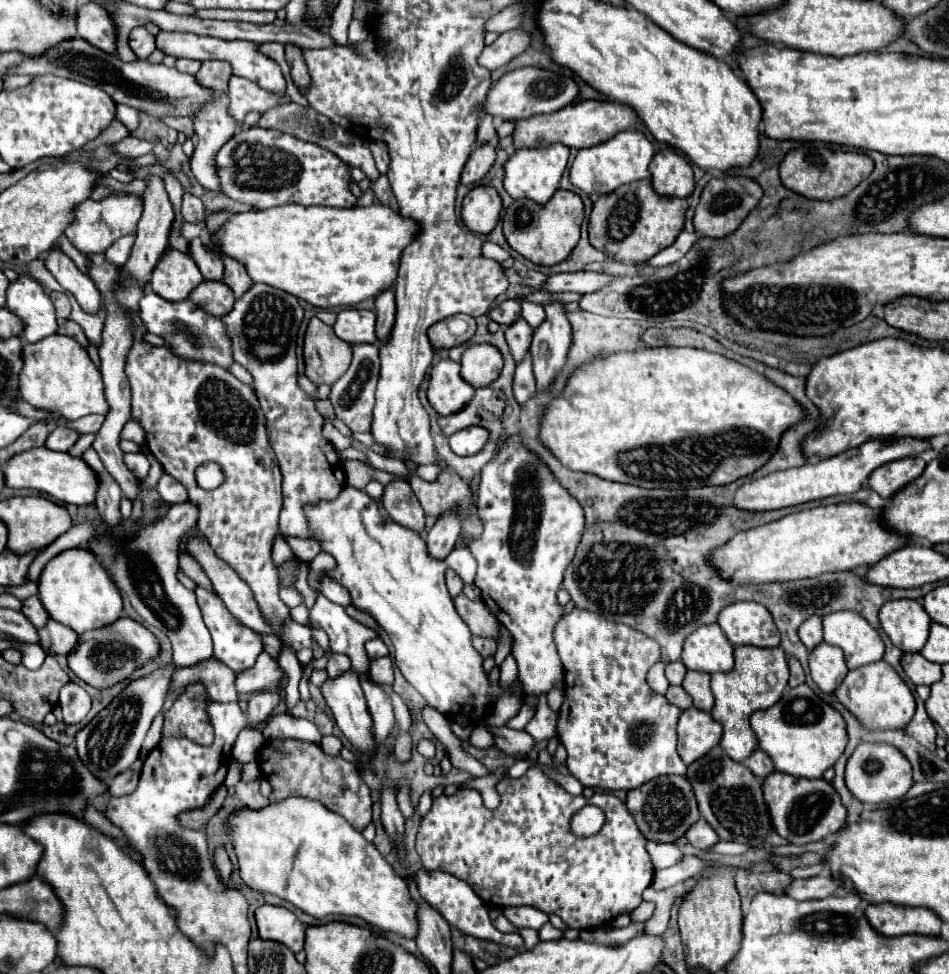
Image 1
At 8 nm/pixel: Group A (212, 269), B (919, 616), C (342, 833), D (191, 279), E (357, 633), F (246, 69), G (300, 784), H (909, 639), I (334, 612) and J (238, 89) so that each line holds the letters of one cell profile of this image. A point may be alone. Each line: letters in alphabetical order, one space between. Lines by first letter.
A
B H
C
D
E I
F
G
J

